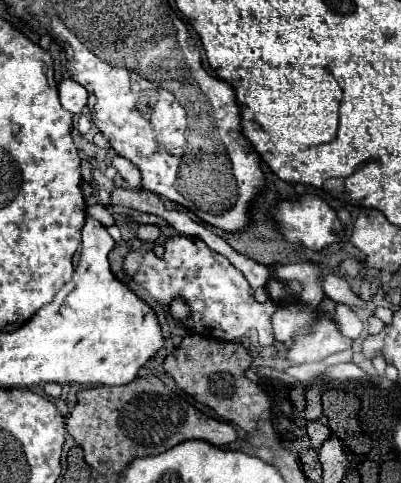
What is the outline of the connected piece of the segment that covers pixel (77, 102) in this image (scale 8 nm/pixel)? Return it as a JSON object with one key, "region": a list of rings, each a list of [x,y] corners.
{"region":[[[62,80],[60,82],[60,102],[62,102],[62,106],[68,110],[68,112],[72,112],[72,114],[80,114],[82,110],[84,110],[84,106],[86,106],[86,102],[88,102],[88,94],[86,94],[86,88],[84,86],[80,86],[78,82],[74,82],[74,80]]]}

